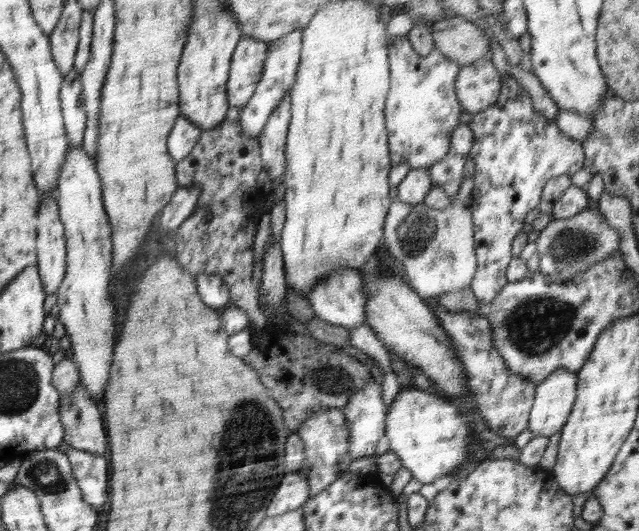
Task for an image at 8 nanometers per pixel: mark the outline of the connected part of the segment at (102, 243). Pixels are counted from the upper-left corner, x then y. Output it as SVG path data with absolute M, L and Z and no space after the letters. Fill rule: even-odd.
M82 144L79 147L68 145L62 176L59 176L56 191L66 240L66 271L62 284L59 285L56 292L56 304L60 308L57 320L64 324L65 334L69 335L73 360L79 368L80 383L88 392L91 392L91 398L101 398L105 390L105 382L109 378L111 356L115 352L113 346L115 346L116 315L109 293L112 272L112 238L110 222L102 206L102 186L96 163L86 154Z

